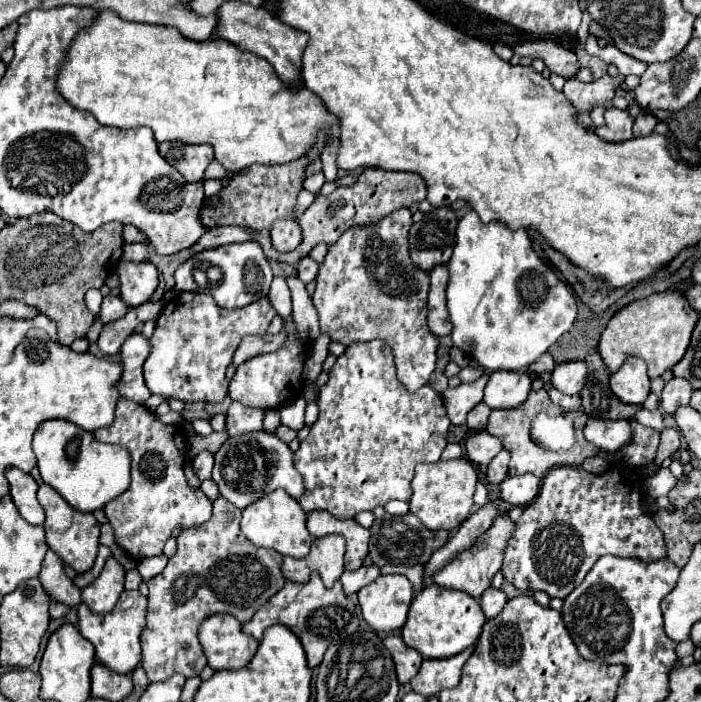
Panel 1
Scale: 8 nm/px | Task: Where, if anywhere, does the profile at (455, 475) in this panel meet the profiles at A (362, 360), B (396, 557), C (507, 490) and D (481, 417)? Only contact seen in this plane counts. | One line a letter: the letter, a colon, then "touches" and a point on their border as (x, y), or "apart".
A: touches (413, 475)
B: touches (425, 525)
C: apart
D: apart

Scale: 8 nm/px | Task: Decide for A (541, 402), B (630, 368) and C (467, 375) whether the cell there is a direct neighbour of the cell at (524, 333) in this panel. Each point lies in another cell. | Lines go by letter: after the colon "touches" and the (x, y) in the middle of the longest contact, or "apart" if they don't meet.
A: apart
B: apart
C: touches (479, 365)

